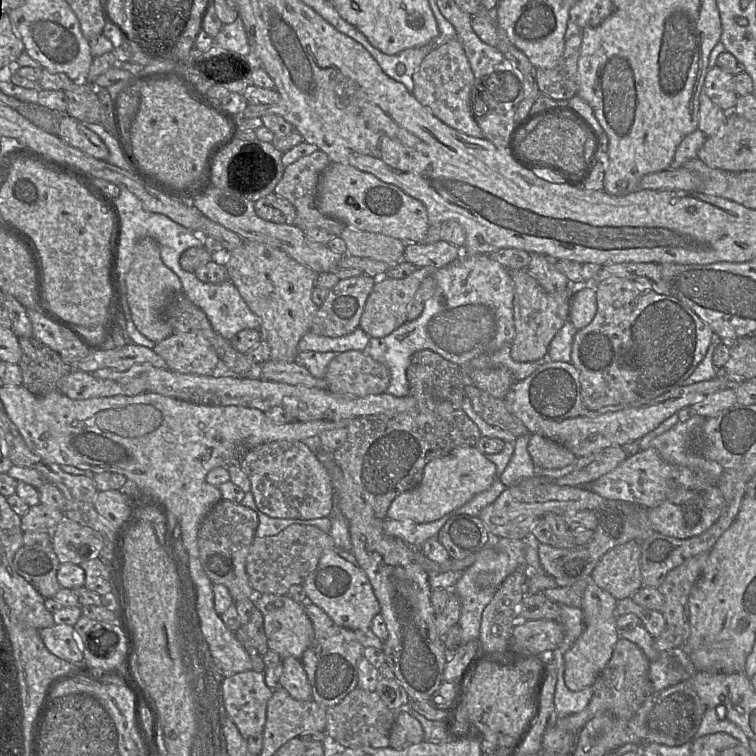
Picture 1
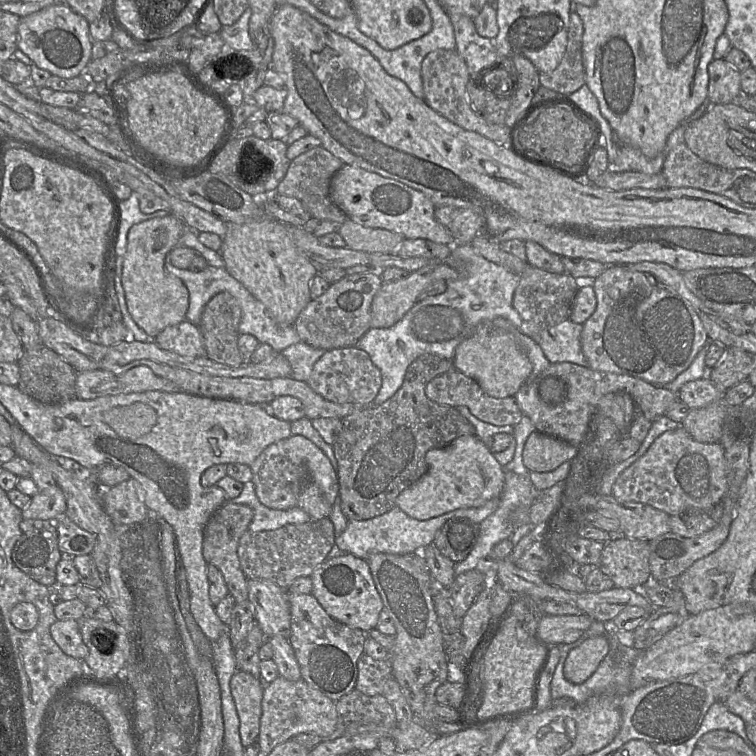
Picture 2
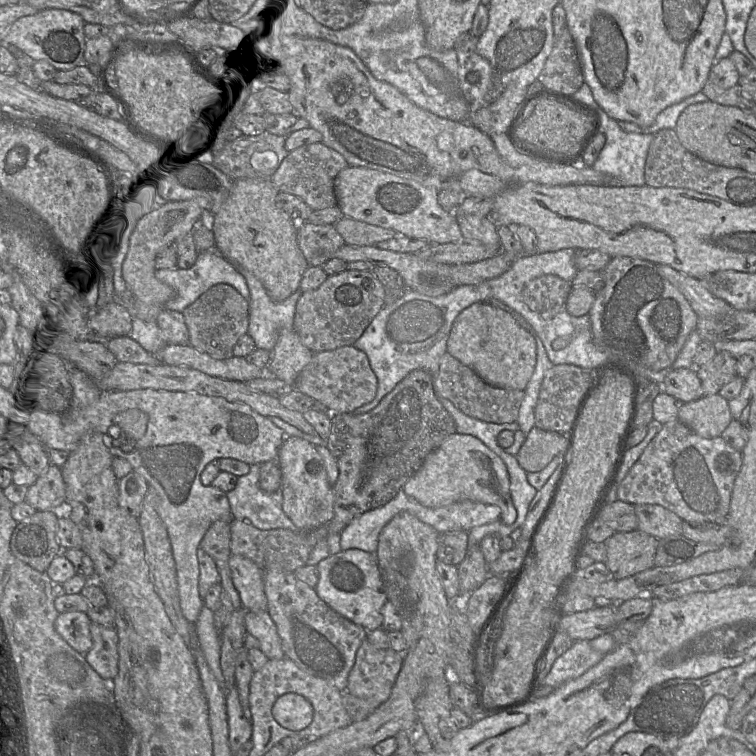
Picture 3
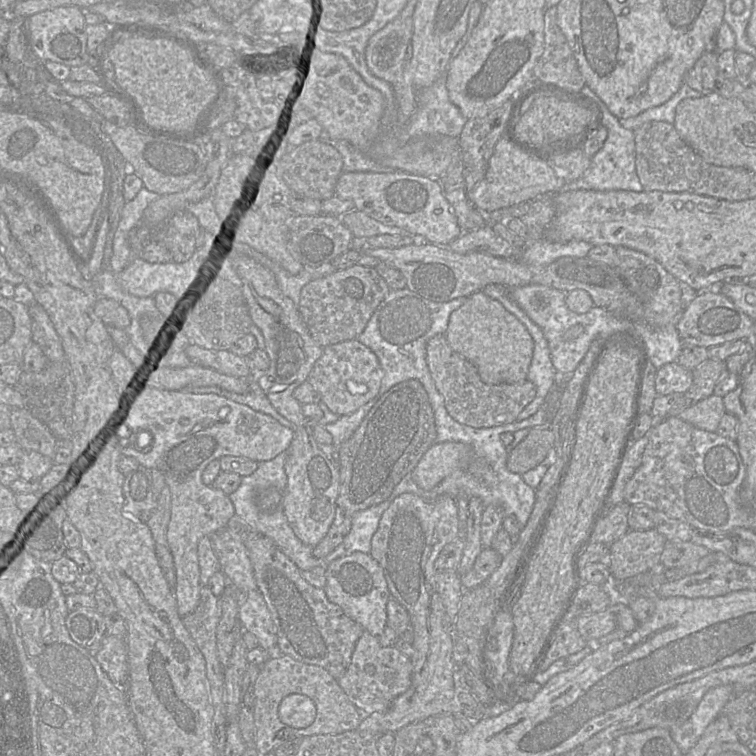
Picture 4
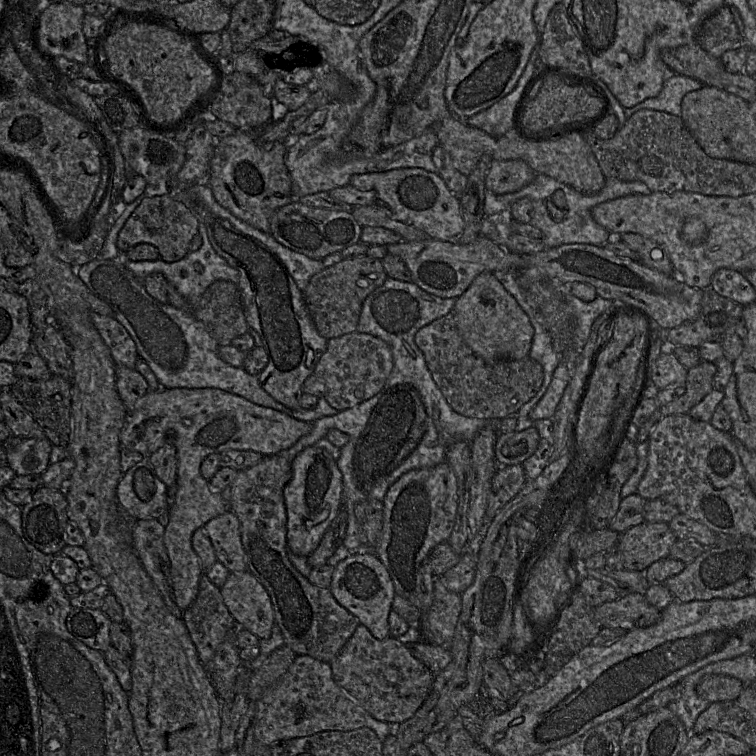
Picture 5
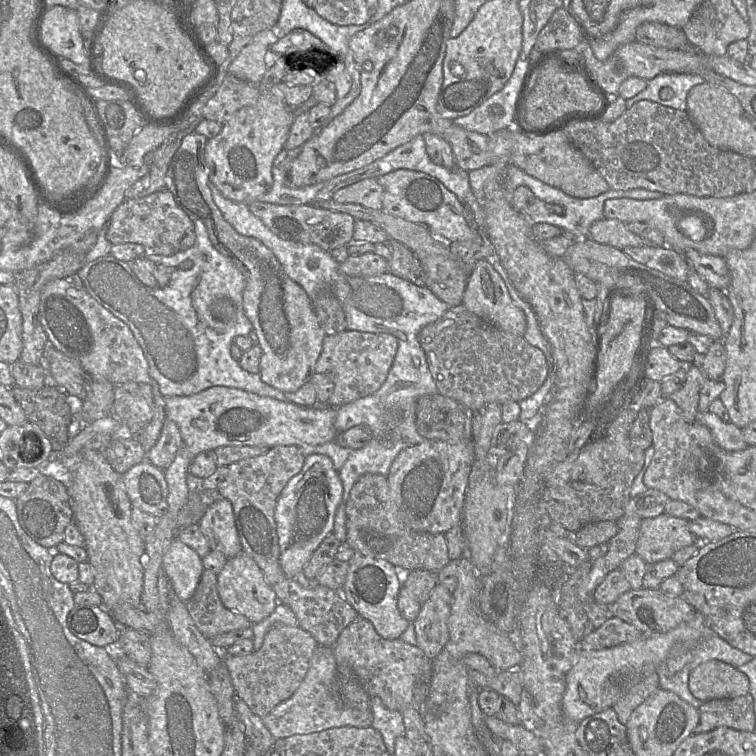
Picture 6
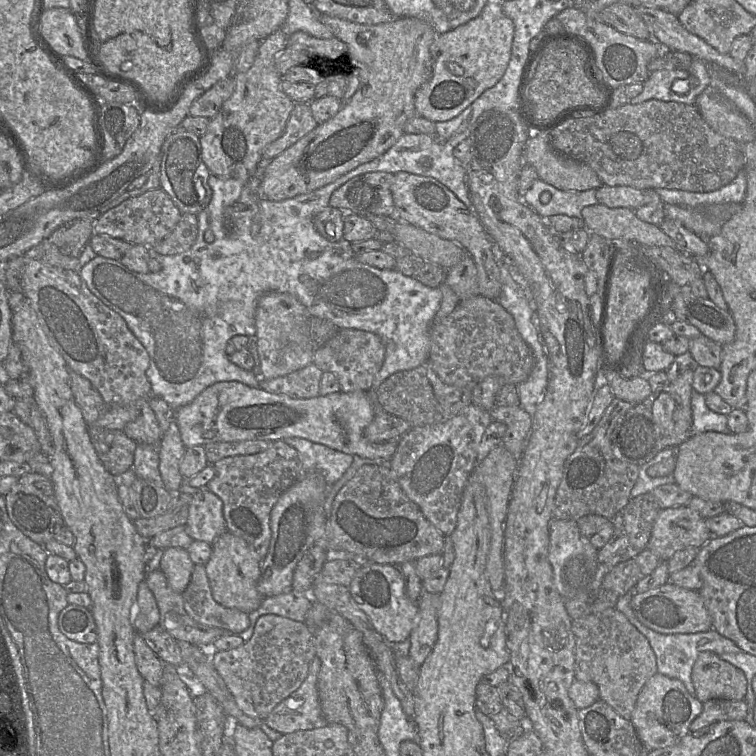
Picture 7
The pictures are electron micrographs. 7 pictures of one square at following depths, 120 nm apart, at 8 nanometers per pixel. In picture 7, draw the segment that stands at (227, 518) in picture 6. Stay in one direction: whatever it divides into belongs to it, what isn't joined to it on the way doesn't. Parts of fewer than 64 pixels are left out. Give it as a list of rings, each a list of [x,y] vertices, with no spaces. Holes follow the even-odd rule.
[[[207,489],[193,494],[185,527],[192,539],[212,544],[227,530],[222,500]]]

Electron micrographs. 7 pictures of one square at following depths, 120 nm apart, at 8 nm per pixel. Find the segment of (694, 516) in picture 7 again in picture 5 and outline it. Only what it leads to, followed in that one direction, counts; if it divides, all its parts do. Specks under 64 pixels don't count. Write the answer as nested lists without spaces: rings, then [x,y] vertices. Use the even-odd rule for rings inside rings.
[[[643,522],[620,534],[615,550],[623,556],[624,570],[643,572],[654,562],[669,557],[671,547],[676,540],[668,523]]]

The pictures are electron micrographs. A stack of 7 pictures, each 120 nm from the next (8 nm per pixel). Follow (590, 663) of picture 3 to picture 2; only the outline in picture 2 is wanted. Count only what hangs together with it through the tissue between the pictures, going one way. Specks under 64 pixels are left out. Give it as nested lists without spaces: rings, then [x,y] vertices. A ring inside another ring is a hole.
[[[593,621],[589,629],[582,634],[582,636],[573,643],[559,645],[560,658],[556,666],[552,681],[551,681],[551,695],[552,699],[570,698],[577,704],[587,702],[591,697],[597,695],[609,696],[623,696],[630,693],[630,676],[634,661],[643,651],[634,648],[634,634],[633,631],[613,630],[610,624],[605,624],[598,621]],[[604,636],[609,641],[609,652],[601,662],[593,675],[582,684],[572,684],[564,676],[564,664],[568,653],[583,643],[586,639]]]

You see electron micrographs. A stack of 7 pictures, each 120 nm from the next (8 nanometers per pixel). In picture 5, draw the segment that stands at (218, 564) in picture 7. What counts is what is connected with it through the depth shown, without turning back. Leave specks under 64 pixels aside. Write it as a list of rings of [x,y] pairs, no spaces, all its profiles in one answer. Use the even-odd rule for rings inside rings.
[[[250,571],[231,572],[220,587],[220,593],[239,628],[250,631],[259,639],[268,639],[271,636],[272,627],[275,624],[271,598],[264,586]]]

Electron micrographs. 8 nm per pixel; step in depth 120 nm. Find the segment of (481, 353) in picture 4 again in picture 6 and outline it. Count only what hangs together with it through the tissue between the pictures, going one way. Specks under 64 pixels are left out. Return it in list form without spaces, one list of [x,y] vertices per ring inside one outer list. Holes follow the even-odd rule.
[[[486,259],[476,262],[467,281],[462,304],[482,320],[506,332],[517,336],[523,336],[525,333],[525,313],[513,302],[503,279]]]

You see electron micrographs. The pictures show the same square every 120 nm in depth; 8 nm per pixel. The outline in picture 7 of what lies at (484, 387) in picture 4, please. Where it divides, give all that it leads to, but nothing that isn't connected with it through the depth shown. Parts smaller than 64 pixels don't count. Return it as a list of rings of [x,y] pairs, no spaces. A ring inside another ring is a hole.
[[[476,295],[461,300],[449,315],[437,319],[430,329],[429,364],[438,377],[448,385],[474,389],[490,375],[501,378],[504,383],[518,385],[529,377],[534,363],[533,353],[519,334],[514,318],[494,299]]]

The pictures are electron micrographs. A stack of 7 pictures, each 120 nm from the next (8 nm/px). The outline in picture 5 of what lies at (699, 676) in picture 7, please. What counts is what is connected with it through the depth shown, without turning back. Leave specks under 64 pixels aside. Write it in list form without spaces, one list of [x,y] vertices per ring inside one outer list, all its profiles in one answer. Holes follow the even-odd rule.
[[[710,674],[704,676],[696,685],[697,695],[709,703],[731,701],[744,690],[745,685],[737,678]]]

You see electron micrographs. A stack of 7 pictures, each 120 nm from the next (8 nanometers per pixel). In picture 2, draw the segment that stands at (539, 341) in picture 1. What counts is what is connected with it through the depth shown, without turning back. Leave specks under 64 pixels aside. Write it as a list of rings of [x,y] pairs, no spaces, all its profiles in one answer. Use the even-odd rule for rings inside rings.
[[[481,233],[477,234],[470,244],[477,253],[486,259],[521,276],[514,292],[513,306],[525,322],[539,330],[545,330],[569,318],[574,297],[578,291],[577,279],[572,275],[551,273],[533,267],[527,261],[522,261],[513,254],[506,252],[501,248],[500,243],[489,240],[486,235]]]

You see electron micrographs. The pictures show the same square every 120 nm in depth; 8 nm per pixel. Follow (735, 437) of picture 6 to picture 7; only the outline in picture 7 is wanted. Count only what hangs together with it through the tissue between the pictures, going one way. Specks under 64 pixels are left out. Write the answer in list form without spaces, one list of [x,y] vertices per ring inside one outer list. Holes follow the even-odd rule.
[[[692,390],[691,409],[690,437],[704,432],[730,433],[727,427],[727,416],[711,411],[705,403],[705,395]]]

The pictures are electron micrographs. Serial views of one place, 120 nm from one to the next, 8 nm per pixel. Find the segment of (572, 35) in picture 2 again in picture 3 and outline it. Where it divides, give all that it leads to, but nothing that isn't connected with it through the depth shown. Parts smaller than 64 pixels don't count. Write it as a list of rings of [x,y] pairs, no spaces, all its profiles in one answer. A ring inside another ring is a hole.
[[[561,3],[552,12],[553,48],[538,80],[555,93],[576,93],[584,83],[575,41],[568,29],[566,11]]]

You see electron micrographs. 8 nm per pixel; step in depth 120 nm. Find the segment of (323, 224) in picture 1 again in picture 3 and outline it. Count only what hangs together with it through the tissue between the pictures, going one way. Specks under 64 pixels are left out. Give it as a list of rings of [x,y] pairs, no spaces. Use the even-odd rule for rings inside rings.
[[[322,142],[301,146],[289,152],[271,177],[279,192],[289,193],[302,199],[312,210],[320,210],[337,205],[335,179],[341,170],[349,165],[337,151]]]

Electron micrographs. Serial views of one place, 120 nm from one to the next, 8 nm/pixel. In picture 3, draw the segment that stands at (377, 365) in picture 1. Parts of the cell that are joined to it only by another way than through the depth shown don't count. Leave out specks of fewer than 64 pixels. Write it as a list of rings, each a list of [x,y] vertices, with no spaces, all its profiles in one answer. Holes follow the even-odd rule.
[[[348,345],[315,352],[311,361],[299,373],[294,386],[315,401],[321,402],[331,413],[352,413],[375,398],[378,379],[368,355],[355,345]]]

